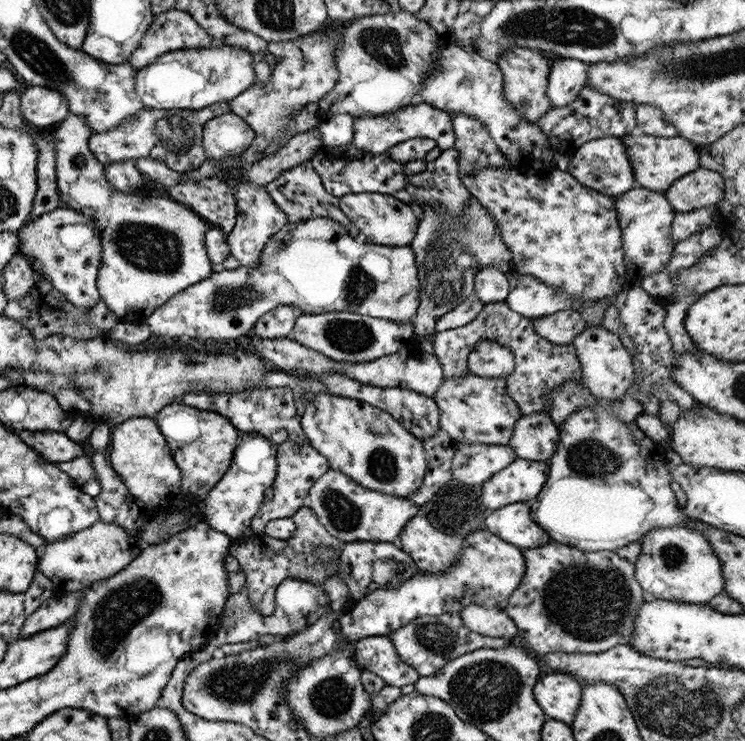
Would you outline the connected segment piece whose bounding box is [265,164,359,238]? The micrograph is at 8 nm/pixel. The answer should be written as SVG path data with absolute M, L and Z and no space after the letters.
M301 164L288 168L279 173L279 176L265 186L265 192L269 194L271 200L277 205L287 218L287 223L299 223L303 220L313 218L327 218L334 220L354 238L358 237L355 226L343 215L343 211L338 207L338 198L333 196L321 185L319 175L308 164Z

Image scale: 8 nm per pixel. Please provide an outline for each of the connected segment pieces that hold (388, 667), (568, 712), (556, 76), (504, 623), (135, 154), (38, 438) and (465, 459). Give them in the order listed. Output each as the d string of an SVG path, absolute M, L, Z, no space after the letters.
M387 635L357 639L352 656L359 668L373 672L389 686L401 688L420 677L412 666L401 662Z
M544 673L533 685L533 699L544 715L569 725L580 706L581 685L567 673Z
M550 57L545 94L551 107L561 108L576 100L585 84L587 63L575 58Z
M473 603L461 608L457 613L459 613L463 625L473 632L507 639L511 639L511 636L517 634L517 627L513 619L509 618L501 607L485 608L485 606L477 606Z
M228 101L215 102L199 110L143 108L137 111L135 116L125 118L125 121L121 121L106 133L93 133L87 140L87 147L103 166L113 161L149 157L165 163L175 172L183 173L201 166L205 160L201 146L203 124L229 111Z
M13 431L13 433L49 462L69 462L74 458L83 457L81 442L69 439L64 432Z
M454 441L451 478L463 484L483 484L498 470L517 459L509 445L467 444Z

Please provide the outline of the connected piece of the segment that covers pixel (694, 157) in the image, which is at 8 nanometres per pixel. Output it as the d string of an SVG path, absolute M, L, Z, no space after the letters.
M636 131L619 136L619 139L625 146L635 185L647 190L663 193L677 178L697 170L700 166L697 146L679 135L673 138L657 138L657 136L640 134Z

